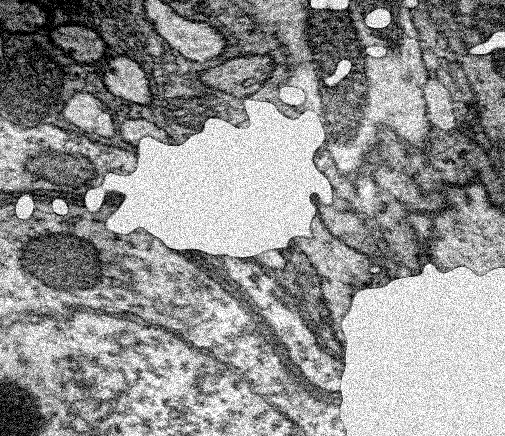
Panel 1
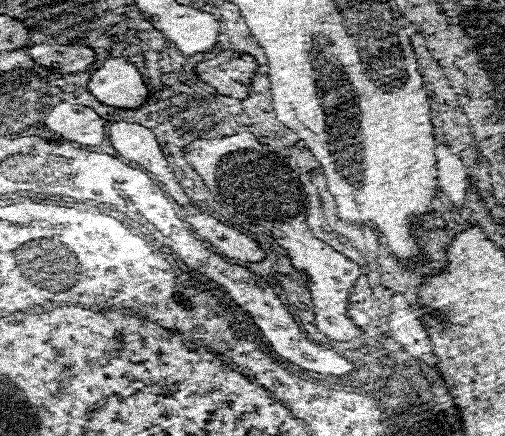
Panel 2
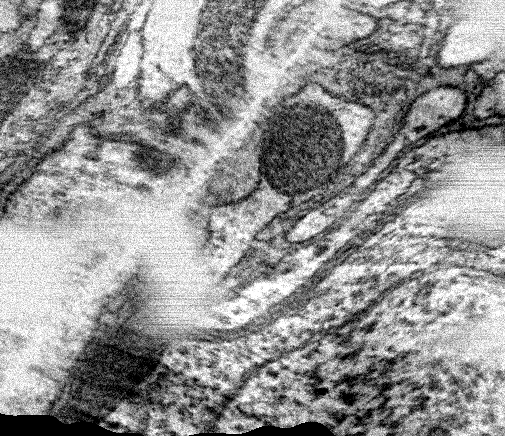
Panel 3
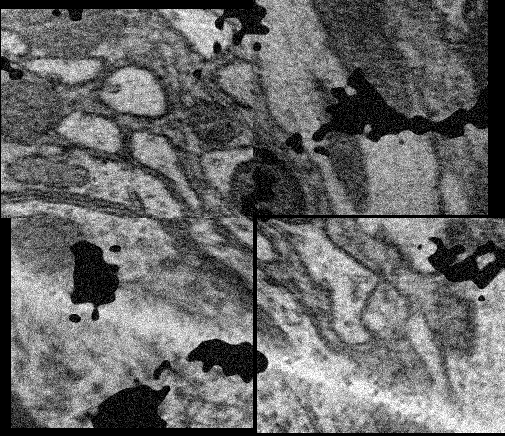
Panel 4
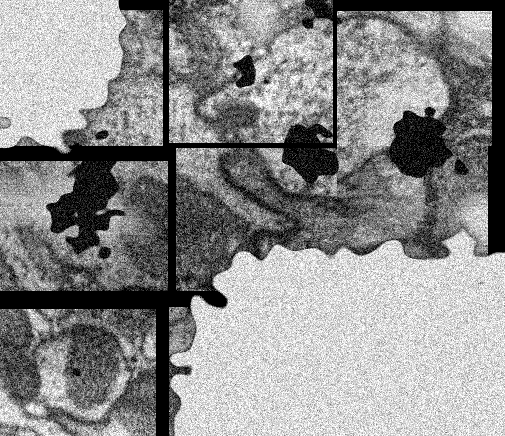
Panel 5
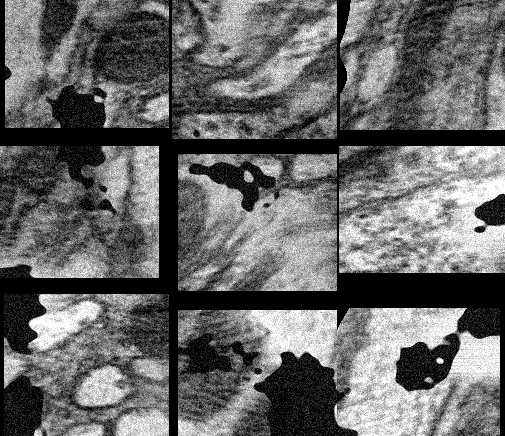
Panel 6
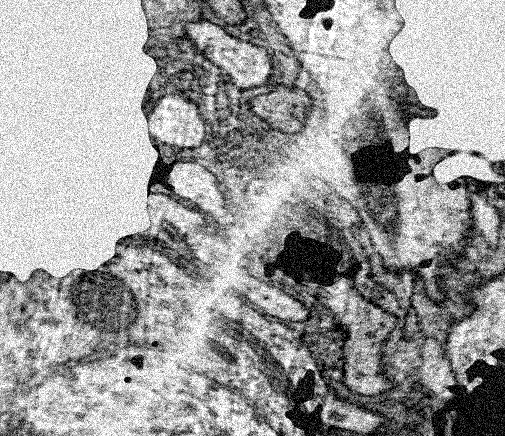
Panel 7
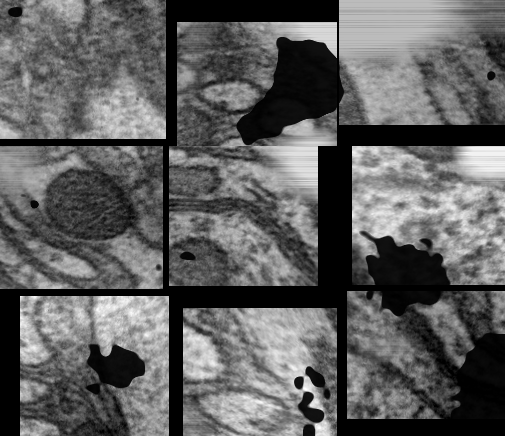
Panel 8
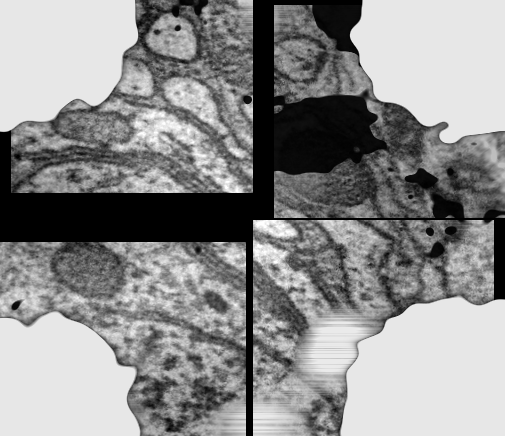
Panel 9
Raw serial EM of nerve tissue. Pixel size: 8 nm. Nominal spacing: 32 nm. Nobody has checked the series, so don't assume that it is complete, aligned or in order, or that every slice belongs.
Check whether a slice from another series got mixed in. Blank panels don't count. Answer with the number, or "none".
5

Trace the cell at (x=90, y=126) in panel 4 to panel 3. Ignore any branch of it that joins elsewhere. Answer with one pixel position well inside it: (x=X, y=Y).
(x=504, y=93)

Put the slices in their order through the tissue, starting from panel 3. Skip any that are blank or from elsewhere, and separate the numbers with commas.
3, 1, 8, 9, 7, 2, 6, 4

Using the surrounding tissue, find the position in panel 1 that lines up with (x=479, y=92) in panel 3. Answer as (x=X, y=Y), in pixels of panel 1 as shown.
(x=114, y=118)

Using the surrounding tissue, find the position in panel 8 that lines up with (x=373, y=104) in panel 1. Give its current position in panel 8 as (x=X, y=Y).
(x=370, y=109)

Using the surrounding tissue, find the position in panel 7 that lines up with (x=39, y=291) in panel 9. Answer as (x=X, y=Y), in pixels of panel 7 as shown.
(x=58, y=330)

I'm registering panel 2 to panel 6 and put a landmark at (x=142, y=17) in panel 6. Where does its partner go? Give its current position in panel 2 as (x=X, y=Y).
(x=250, y=153)

